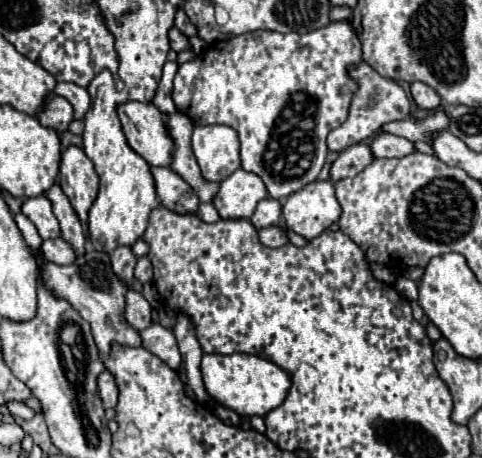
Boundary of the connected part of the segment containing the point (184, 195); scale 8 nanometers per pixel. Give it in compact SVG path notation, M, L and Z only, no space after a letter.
M150 167L150 171L156 183L156 193L164 207L176 213L196 213L198 211L200 199L180 175L176 175L170 167Z

